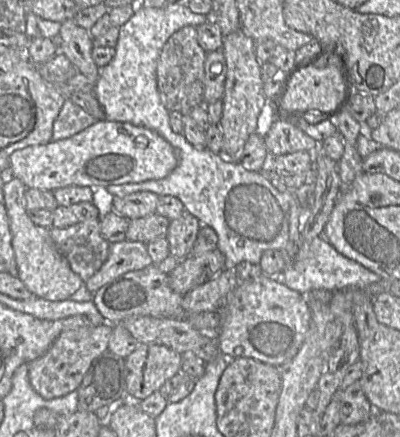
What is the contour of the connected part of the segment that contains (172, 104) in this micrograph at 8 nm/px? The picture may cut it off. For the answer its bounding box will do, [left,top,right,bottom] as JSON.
[157,26,207,113]

